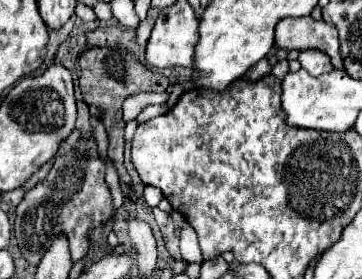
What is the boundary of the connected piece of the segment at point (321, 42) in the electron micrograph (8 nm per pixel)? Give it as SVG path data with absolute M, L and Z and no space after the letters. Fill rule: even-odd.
M311 16L279 20L275 28L275 46L283 50L321 50L331 58L335 70L343 70L335 26L323 20L313 20Z

